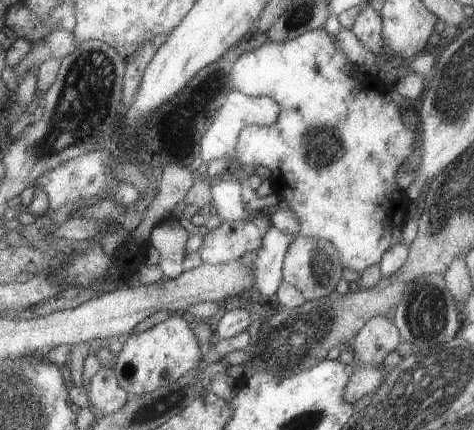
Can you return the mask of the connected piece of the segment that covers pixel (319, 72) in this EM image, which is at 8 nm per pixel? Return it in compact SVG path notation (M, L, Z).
M323 27L307 31L300 35L300 37L296 37L296 39L291 39L290 41L284 41L284 43L266 41L257 49L242 53L232 63L228 76L232 81L233 90L243 93L246 96L266 96L276 101L276 104L279 105L276 121L273 121L270 125L258 126L248 124L242 127L242 131L240 131L238 141L236 142L236 149L234 149L234 157L236 157L236 162L243 165L245 170L251 170L260 166L264 166L270 170L269 185L277 193L279 199L288 205L288 209L292 210L292 213L296 215L298 223L302 227L300 234L305 234L306 237L314 237L314 239L330 241L334 245L336 253L338 253L338 259L340 259L342 267L359 273L364 273L370 266L377 264L381 260L382 254L392 244L402 242L401 229L404 227L404 222L407 217L395 216L394 210L395 207L398 207L398 203L396 205L392 203L391 193L401 190L396 185L395 174L400 165L404 163L404 159L408 159L414 153L418 141L416 133L410 131L410 129L406 129L401 124L401 108L390 97L390 86L378 79L376 75L358 71L358 67L344 57L344 53L340 51L340 47L332 39L332 35L326 32Z

